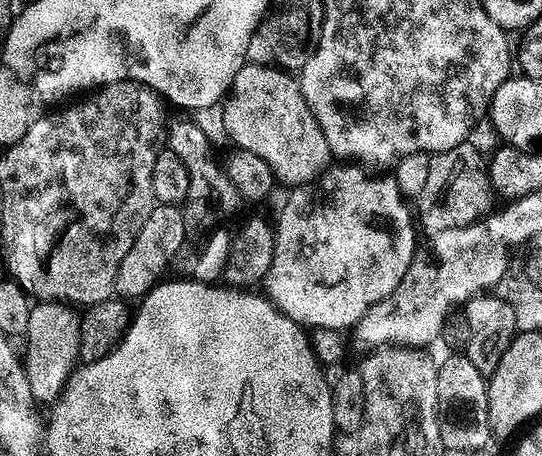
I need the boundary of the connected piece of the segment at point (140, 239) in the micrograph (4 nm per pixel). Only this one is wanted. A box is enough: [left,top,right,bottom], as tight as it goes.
[116,203,189,302]

